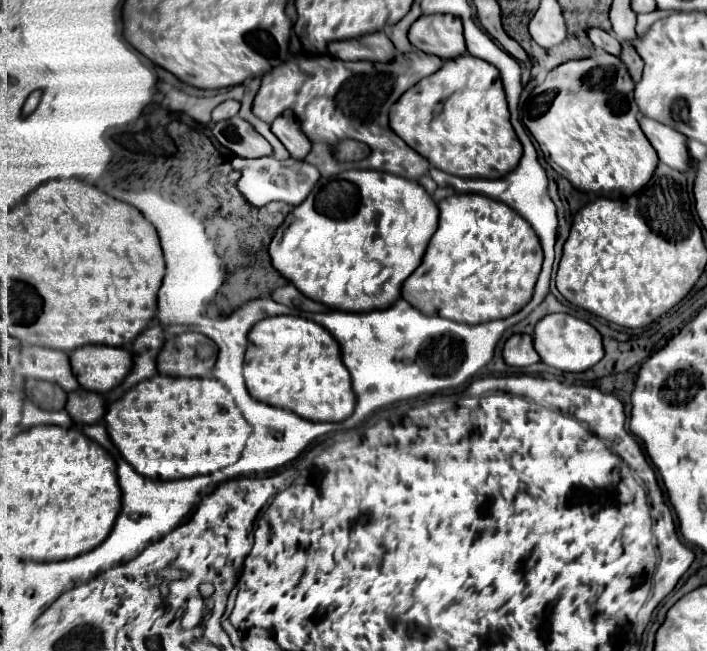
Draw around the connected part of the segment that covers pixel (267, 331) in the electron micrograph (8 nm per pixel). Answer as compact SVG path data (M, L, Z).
M275 316L257 322L245 352L247 392L269 406L287 408L311 422L343 422L353 414L355 394L341 360L337 340L319 324L299 316Z

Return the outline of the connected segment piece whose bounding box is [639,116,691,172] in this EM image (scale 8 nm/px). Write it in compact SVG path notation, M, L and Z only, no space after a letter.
M647 116L639 118L639 126L663 164L669 164L671 168L675 168L679 172L689 170L691 158L689 158L689 150L687 150L687 138L681 132L677 132L669 126L663 126L661 122L651 120Z

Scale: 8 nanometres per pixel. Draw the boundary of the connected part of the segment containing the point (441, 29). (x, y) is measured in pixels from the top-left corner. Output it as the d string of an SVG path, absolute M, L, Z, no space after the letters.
M449 14L419 16L409 28L407 38L417 50L439 58L455 58L467 52L461 20Z

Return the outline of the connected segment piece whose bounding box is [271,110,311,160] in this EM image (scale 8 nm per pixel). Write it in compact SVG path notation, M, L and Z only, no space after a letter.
M290 110L277 117L271 123L271 131L281 140L281 144L289 150L289 154L295 160L303 160L309 154L311 142L299 130L299 122L295 122L295 114Z

